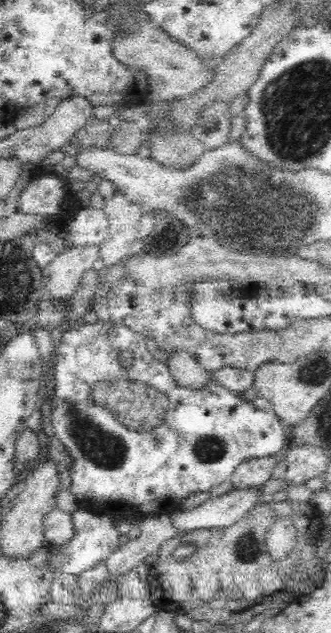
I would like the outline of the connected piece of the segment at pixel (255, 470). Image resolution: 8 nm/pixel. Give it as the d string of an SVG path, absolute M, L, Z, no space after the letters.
M271 454L271 456L259 456L249 458L232 473L230 481L237 488L249 488L257 484L265 484L271 480L277 462L280 462L283 454Z

